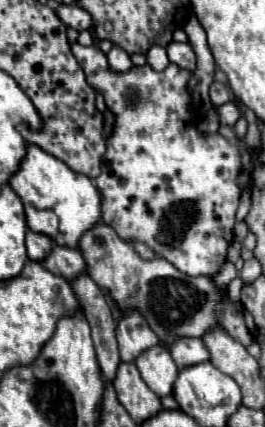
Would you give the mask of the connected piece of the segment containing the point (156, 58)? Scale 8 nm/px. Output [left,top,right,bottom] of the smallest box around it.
[147,46,169,70]

